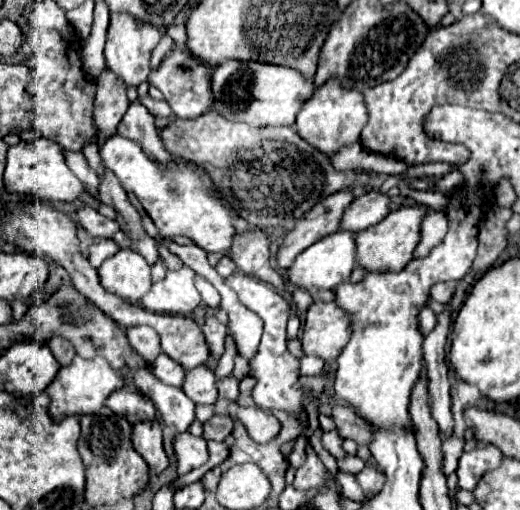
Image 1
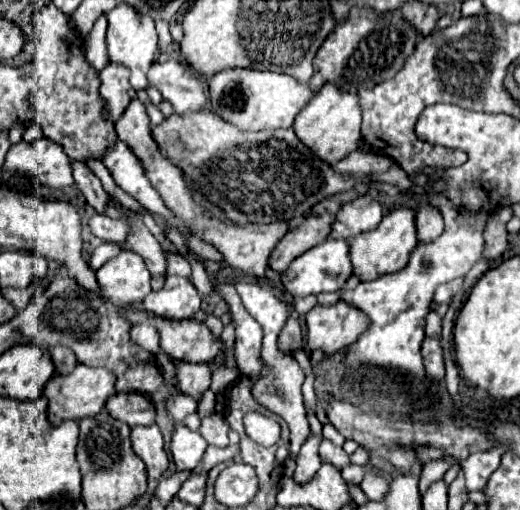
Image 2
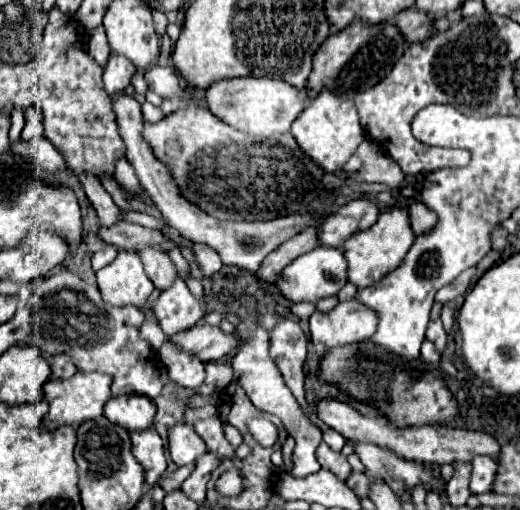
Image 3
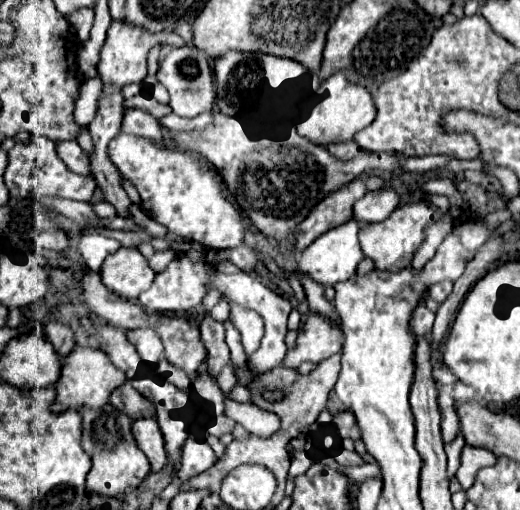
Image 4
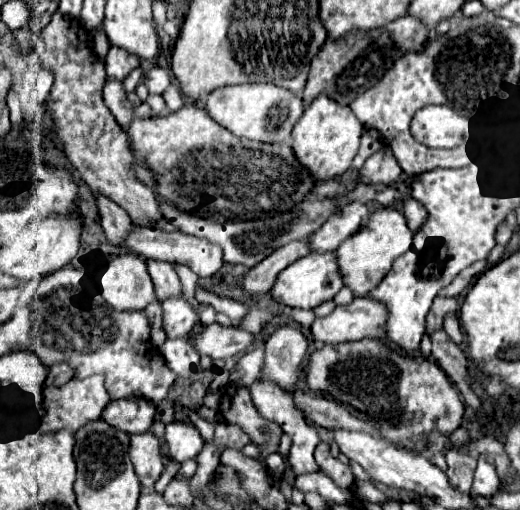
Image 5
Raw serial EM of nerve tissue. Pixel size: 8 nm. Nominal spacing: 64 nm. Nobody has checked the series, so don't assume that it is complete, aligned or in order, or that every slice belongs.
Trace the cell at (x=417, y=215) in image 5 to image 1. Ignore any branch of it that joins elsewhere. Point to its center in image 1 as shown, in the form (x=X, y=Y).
(x=435, y=228)

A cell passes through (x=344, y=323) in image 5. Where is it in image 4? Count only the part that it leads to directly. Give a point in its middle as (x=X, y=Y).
(x=318, y=339)

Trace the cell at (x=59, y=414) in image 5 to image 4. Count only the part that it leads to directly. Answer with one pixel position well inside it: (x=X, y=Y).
(x=88, y=378)

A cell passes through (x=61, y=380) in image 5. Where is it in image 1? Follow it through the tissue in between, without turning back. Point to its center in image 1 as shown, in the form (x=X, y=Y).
(x=63, y=351)

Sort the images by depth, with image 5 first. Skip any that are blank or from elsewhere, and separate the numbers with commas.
5, 3, 2, 1, 4

